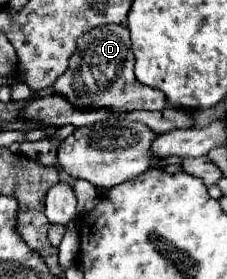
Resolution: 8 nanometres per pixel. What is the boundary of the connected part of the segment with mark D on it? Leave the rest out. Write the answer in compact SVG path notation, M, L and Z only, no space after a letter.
M123 24L95 26L77 38L77 50L69 58L69 68L53 82L51 88L55 94L67 98L79 110L111 110L111 112L163 110L167 106L165 94L159 90L151 90L149 86L143 86L133 74L133 64L135 56L127 26Z

